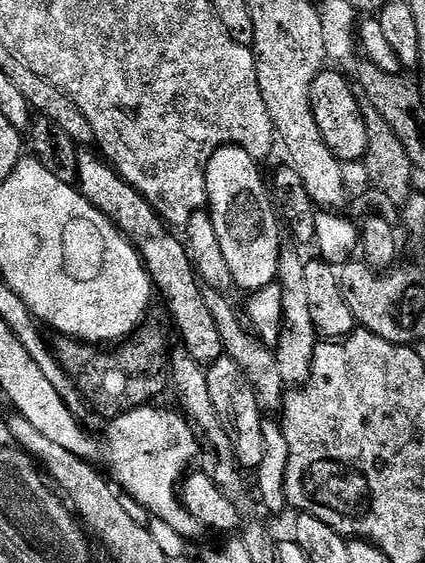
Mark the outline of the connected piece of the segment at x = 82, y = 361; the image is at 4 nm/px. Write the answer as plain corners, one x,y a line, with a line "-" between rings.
148,322
140,327
122,345
114,348
115,355
102,346
76,339
70,335
59,335
53,343
53,354
68,380
75,382
83,390
87,399
95,402
95,407
103,415
118,417
127,411
146,407
158,395
169,391
171,378
171,357
173,346
163,336
157,324

